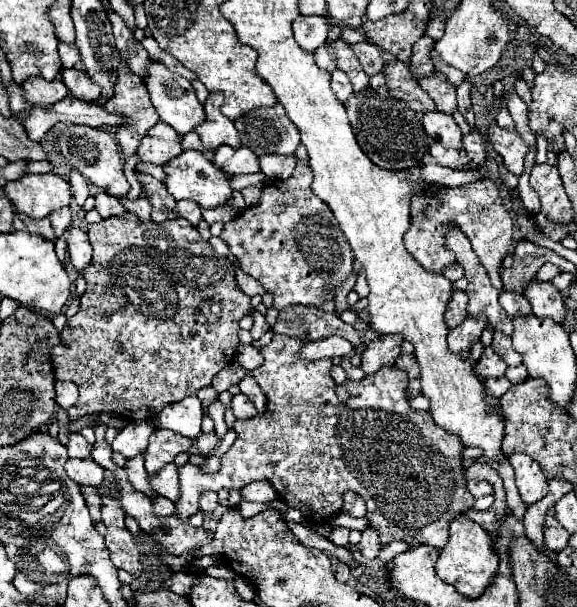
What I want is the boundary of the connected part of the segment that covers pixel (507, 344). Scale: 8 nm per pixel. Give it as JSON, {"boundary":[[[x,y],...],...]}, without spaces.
{"boundary":[[[495,332],[493,334],[493,348],[495,352],[507,362],[507,366],[517,366],[521,364],[521,354],[517,354],[511,346],[511,336],[503,334],[503,332]]]}

